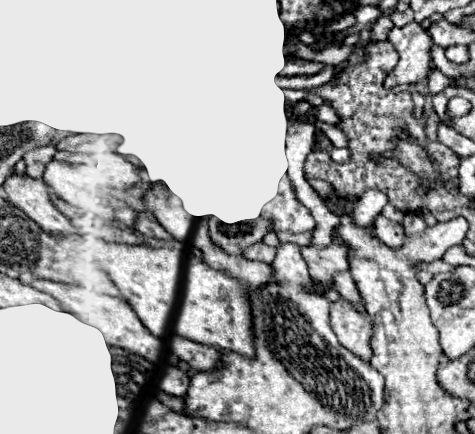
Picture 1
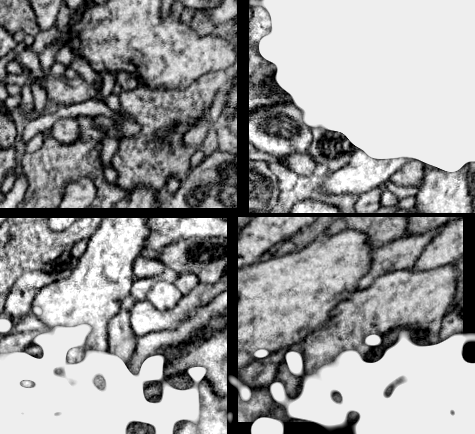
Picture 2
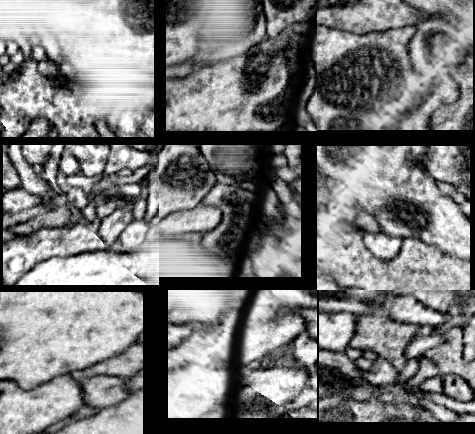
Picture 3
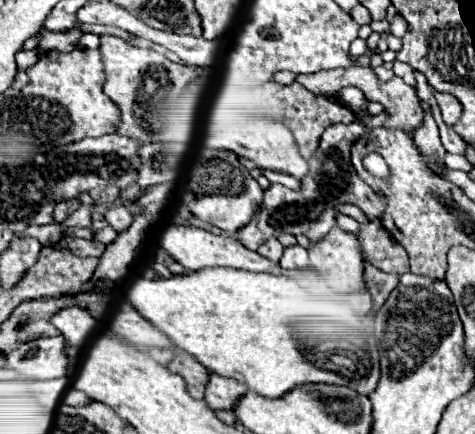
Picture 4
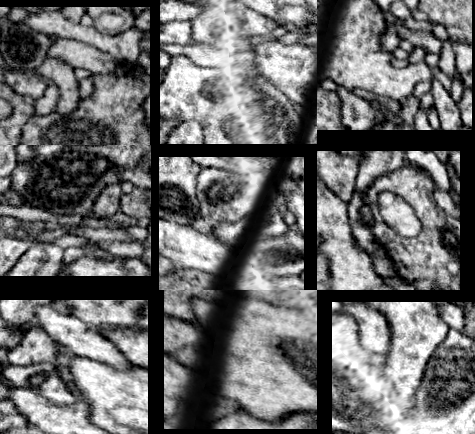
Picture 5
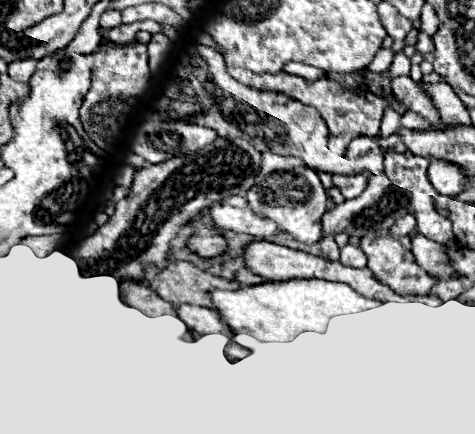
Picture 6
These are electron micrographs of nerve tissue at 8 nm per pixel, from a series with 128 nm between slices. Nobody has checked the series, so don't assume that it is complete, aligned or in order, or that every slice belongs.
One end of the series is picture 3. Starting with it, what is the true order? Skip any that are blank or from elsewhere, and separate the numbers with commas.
3, 6, 4, 5, 2, 1

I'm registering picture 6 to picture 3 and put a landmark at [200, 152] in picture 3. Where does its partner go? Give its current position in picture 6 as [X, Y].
[271, 167]

